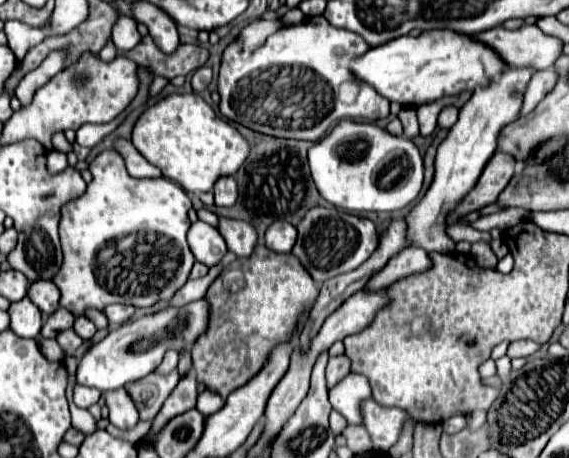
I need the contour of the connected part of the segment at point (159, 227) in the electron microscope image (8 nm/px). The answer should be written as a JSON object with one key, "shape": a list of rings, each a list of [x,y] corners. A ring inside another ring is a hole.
{"shape":[[[115,150],[101,152],[89,164],[89,172],[93,174],[93,180],[87,184],[85,194],[75,200],[69,200],[61,208],[59,236],[61,236],[61,248],[63,248],[63,264],[53,280],[61,292],[59,304],[63,308],[71,310],[75,316],[79,316],[79,314],[85,314],[87,308],[103,310],[107,304],[113,304],[113,302],[131,304],[137,308],[149,308],[149,306],[155,306],[159,300],[173,298],[173,294],[187,282],[191,266],[195,262],[195,258],[189,250],[187,238],[185,238],[187,228],[191,226],[191,222],[187,218],[191,200],[187,198],[185,190],[163,176],[161,178],[133,178],[133,176],[129,176],[129,172],[125,170],[123,158]],[[109,240],[119,240],[119,244],[111,244],[115,248],[113,258],[117,258],[117,262],[105,262],[107,260],[105,252],[99,252],[101,248],[105,248],[105,244]]]}

